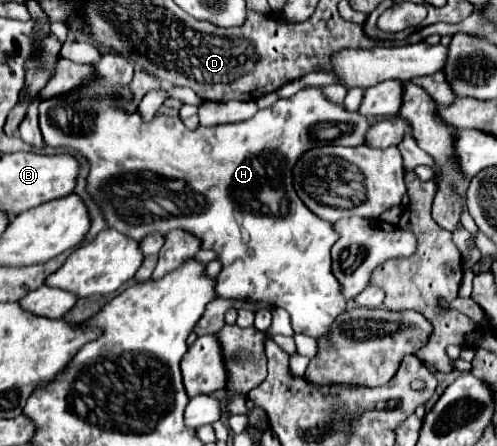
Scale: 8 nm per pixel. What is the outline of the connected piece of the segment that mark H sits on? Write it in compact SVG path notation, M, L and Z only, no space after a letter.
M105 53L97 63L93 63L93 81L91 81L91 85L85 83L83 87L75 89L73 93L67 93L67 125L63 125L63 127L57 121L53 121L53 117L51 117L53 109L59 107L63 103L63 99L57 99L57 97L43 99L39 103L39 127L41 127L41 133L43 133L45 145L49 145L49 147L69 147L69 149L81 153L89 161L87 193L99 205L99 209L101 209L101 213L103 213L103 217L105 217L105 221L107 221L107 225L111 229L117 229L119 233L125 233L135 241L143 241L151 233L167 235L173 229L183 229L183 231L195 235L201 241L201 249L215 251L217 253L217 261L221 263L221 273L217 275L217 285L215 285L217 295L223 297L223 299L255 299L255 301L265 301L269 305L275 305L275 307L283 307L291 315L293 331L297 331L293 335L297 351L307 355L307 357L315 357L317 343L311 337L319 337L319 335L327 333L331 321L339 313L345 311L345 299L339 293L339 283L331 273L331 257L329 257L329 249L337 241L337 233L331 229L331 223L315 217L315 213L311 213L305 207L305 203L293 193L293 167L295 167L295 161L299 161L303 153L307 153L309 149L315 149L315 147L323 147L323 145L351 145L351 147L357 147L357 145L361 145L363 143L363 133L369 129L369 121L365 117L359 117L359 113L349 113L341 105L329 103L321 95L319 89L305 89L305 91L295 93L289 99L275 101L275 105L257 111L255 117L251 117L247 121L225 123L225 125L215 125L215 127L197 127L195 131L191 131L191 129L187 129L183 125L183 121L179 117L173 117L173 115L161 113L161 115L155 115L151 121L143 121L139 111L127 113L123 109L123 103L127 103L133 97L133 93L129 89L131 79L133 79L133 65L127 63L125 57Z

